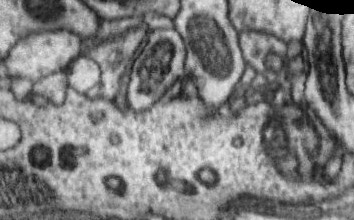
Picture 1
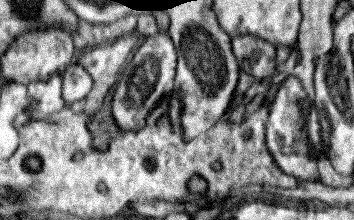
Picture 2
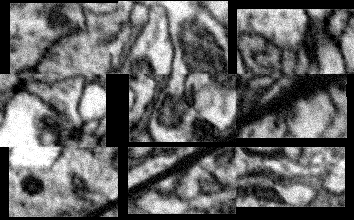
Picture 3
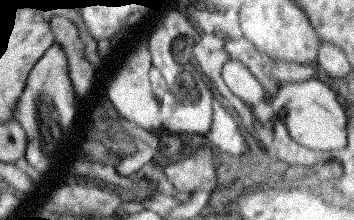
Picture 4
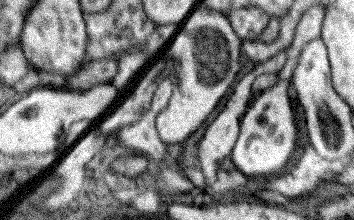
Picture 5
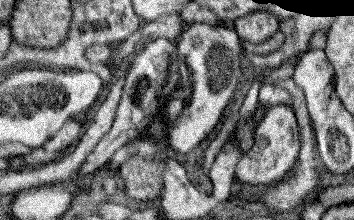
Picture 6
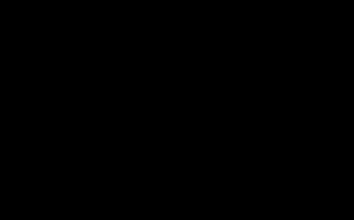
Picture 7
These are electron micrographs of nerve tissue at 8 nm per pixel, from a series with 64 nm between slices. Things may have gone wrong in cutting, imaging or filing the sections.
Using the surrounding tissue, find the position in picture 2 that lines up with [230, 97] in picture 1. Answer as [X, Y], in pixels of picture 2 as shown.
[222, 105]

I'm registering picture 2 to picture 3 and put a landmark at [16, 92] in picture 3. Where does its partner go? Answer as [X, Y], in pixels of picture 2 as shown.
[5, 84]

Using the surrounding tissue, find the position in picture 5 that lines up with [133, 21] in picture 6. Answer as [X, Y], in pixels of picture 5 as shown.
[143, 31]

